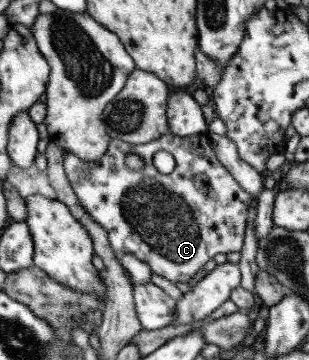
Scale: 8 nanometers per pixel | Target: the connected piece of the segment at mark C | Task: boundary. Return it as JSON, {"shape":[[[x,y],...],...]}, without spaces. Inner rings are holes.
{"shape":[[[168,132],[154,143],[136,147],[126,141],[110,139],[106,153],[95,163],[84,161],[69,151],[65,152],[65,172],[75,191],[78,201],[94,218],[100,227],[108,232],[110,245],[118,255],[132,254],[140,261],[147,263],[153,273],[173,283],[187,283],[203,269],[204,265],[214,260],[218,253],[241,251],[246,227],[246,215],[250,202],[256,198],[248,193],[218,159],[214,148],[210,145],[207,133],[189,137],[177,137]],[[138,151],[145,164],[142,169],[132,171],[126,167],[127,153]],[[157,151],[168,151],[174,156],[176,165],[172,173],[162,174],[150,164]]]}

